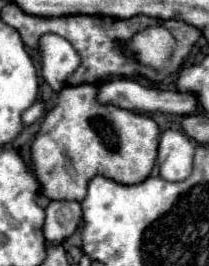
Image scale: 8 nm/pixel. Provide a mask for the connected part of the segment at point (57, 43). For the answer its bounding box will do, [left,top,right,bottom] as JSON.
[39,35,81,93]

